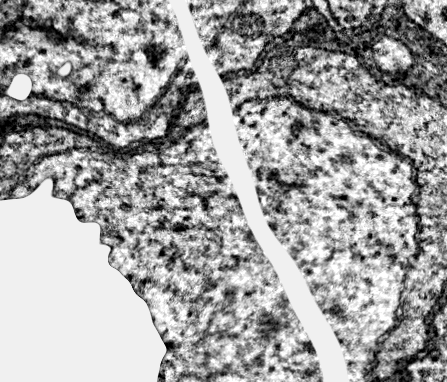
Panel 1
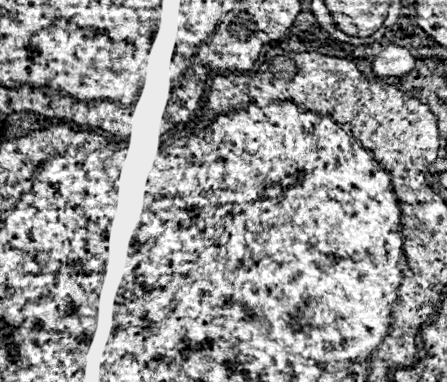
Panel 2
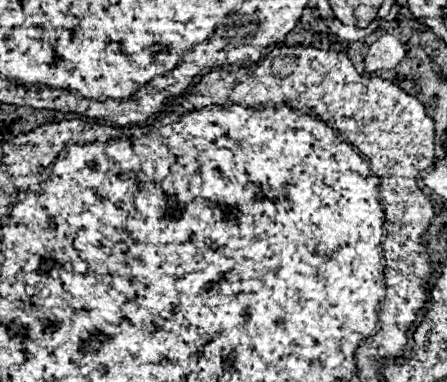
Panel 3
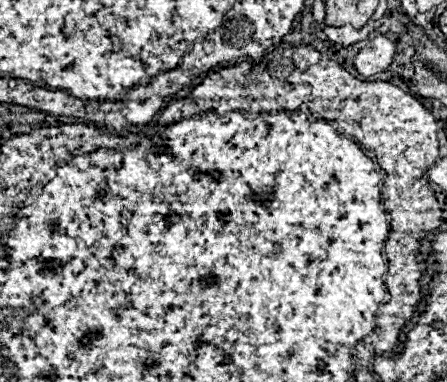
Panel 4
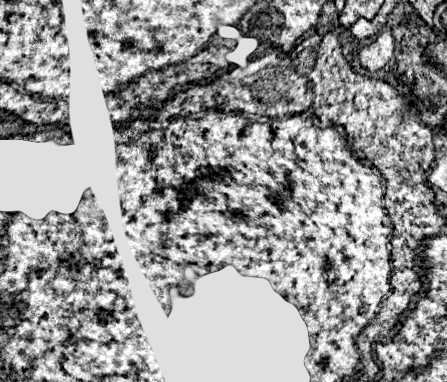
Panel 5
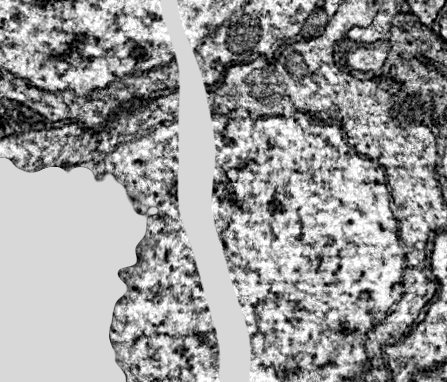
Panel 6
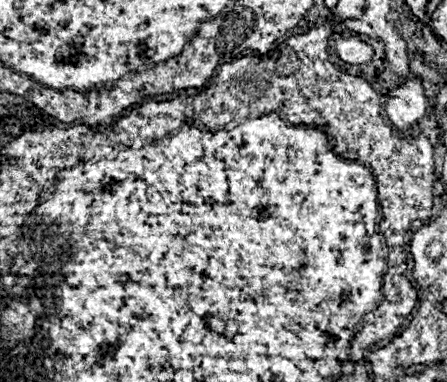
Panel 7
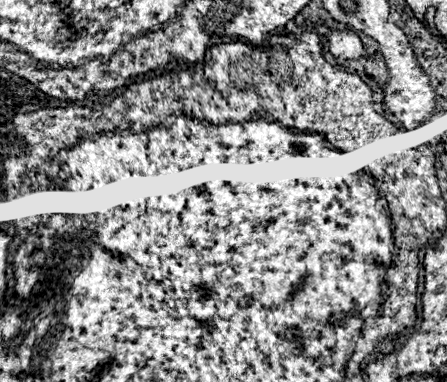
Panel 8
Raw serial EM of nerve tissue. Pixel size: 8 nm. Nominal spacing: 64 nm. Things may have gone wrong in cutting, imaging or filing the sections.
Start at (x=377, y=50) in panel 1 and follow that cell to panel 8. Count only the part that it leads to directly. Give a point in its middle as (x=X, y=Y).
(x=344, y=44)

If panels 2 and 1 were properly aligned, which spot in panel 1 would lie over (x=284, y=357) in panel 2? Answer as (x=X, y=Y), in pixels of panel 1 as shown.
(x=244, y=358)

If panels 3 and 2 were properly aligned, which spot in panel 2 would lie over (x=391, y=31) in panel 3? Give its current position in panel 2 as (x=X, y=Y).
(x=399, y=40)

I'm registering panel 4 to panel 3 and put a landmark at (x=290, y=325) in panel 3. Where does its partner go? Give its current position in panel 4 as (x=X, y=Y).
(x=290, y=327)

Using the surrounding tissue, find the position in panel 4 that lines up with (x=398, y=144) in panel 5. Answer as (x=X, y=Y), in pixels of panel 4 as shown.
(x=400, y=142)

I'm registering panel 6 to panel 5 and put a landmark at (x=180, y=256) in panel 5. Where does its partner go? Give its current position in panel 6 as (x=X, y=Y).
(x=165, y=257)

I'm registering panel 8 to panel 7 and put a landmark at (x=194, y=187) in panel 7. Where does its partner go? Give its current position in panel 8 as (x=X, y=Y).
(x=194, y=200)

